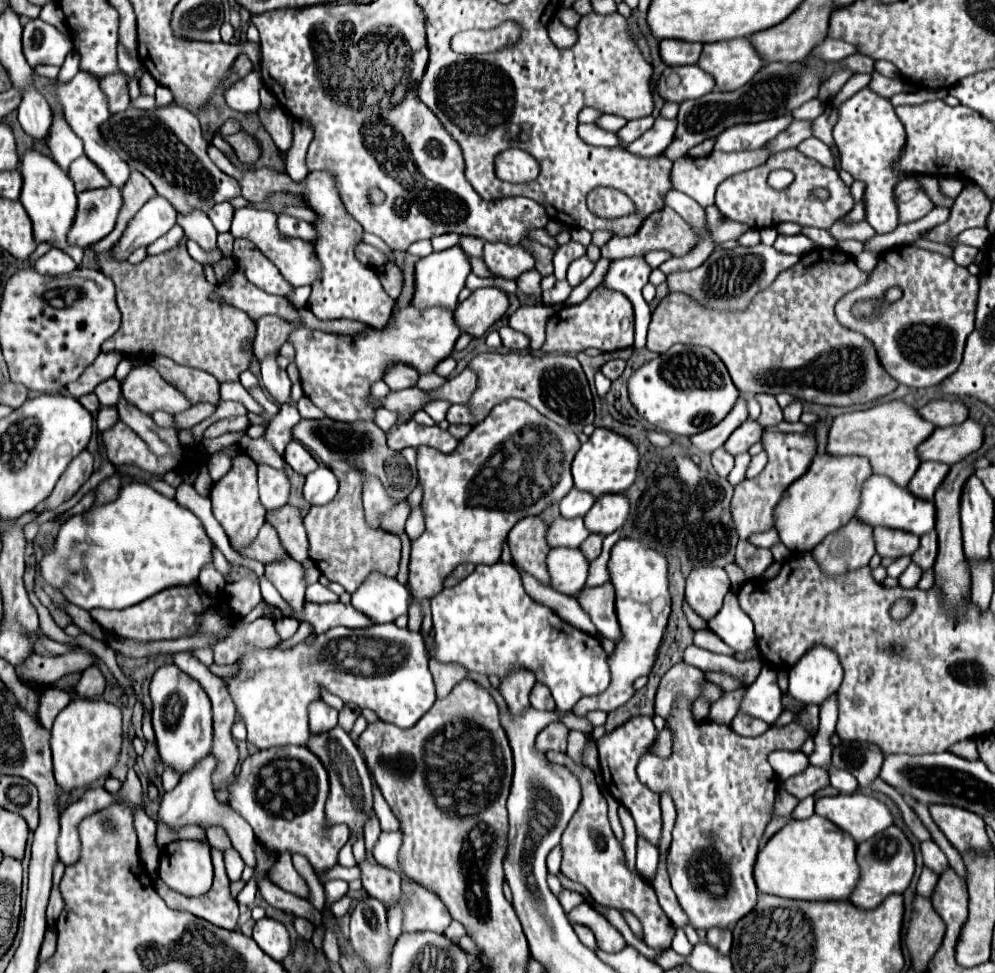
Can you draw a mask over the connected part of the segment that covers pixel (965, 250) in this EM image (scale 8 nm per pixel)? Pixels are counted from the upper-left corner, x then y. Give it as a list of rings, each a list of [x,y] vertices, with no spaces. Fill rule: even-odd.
[[[955,244],[955,248],[953,248],[953,260],[959,266],[969,266],[973,262],[975,254],[977,254],[977,248],[967,246],[967,244]]]

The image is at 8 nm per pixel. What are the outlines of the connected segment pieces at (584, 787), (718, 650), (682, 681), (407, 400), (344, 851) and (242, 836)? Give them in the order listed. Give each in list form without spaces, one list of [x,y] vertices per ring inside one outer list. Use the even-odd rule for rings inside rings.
[[[547,752],[547,760],[551,764],[559,764],[559,766],[569,768],[569,772],[579,778],[581,794],[583,794],[581,804],[579,804],[577,812],[573,814],[573,818],[569,820],[569,824],[563,832],[563,838],[561,838],[561,846],[563,846],[561,872],[569,880],[583,884],[595,902],[609,906],[609,908],[633,912],[643,926],[643,940],[649,948],[655,948],[655,950],[671,948],[675,928],[673,928],[671,920],[665,916],[665,912],[661,910],[651,884],[647,884],[647,880],[643,880],[643,876],[635,874],[637,870],[627,868],[623,848],[619,846],[619,842],[609,826],[607,800],[603,798],[603,794],[595,782],[595,774],[589,768],[577,766],[567,754]]]
[[[709,628],[705,630],[697,630],[695,632],[695,646],[699,648],[705,648],[709,652],[715,652],[715,654],[727,654],[727,656],[733,656],[733,650],[715,634],[711,632]]]
[[[685,662],[675,664],[663,678],[657,690],[657,698],[655,698],[655,714],[659,714],[661,718],[669,718],[673,704],[677,700],[677,696],[693,702],[699,696],[699,684],[705,680],[703,672],[699,668],[691,668]]]
[[[407,388],[407,390],[399,390],[399,392],[389,392],[383,400],[377,400],[375,396],[369,394],[369,402],[381,402],[383,408],[397,412],[401,416],[399,422],[405,422],[411,412],[417,412],[427,404],[427,396],[419,388]]]
[[[353,838],[339,850],[339,864],[341,864],[341,866],[347,866],[347,868],[357,866],[357,862],[355,862],[355,858],[353,858],[353,852],[351,852],[351,844],[353,844]]]
[[[209,754],[207,758],[201,760],[201,764],[197,764],[191,772],[183,774],[179,784],[163,794],[161,798],[161,806],[159,806],[159,822],[161,824],[167,824],[169,828],[173,830],[179,830],[187,824],[193,824],[193,826],[201,826],[201,828],[207,828],[207,826],[221,826],[231,842],[233,842],[233,848],[241,854],[243,862],[249,864],[249,866],[255,866],[255,854],[253,854],[253,846],[255,846],[255,834],[253,834],[253,828],[247,824],[247,820],[243,820],[239,816],[239,812],[235,812],[229,804],[221,804],[217,798],[215,798],[215,792],[211,788],[211,774],[215,770],[215,756]]]

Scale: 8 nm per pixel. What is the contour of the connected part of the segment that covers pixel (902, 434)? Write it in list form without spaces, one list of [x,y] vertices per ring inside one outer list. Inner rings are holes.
[[[891,400],[885,404],[877,404],[869,410],[835,416],[829,430],[827,452],[835,456],[845,454],[867,456],[871,460],[873,474],[889,476],[891,480],[895,480],[895,484],[907,486],[921,464],[917,448],[923,440],[927,440],[933,434],[933,430],[935,426],[929,420],[921,418],[911,404],[907,404],[905,400]]]

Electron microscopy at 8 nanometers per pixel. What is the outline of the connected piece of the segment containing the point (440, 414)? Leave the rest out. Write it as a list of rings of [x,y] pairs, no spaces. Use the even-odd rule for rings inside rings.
[[[433,401],[425,406],[424,411],[427,412],[436,423],[439,423],[446,418],[446,413],[450,406],[451,404],[447,401]]]

